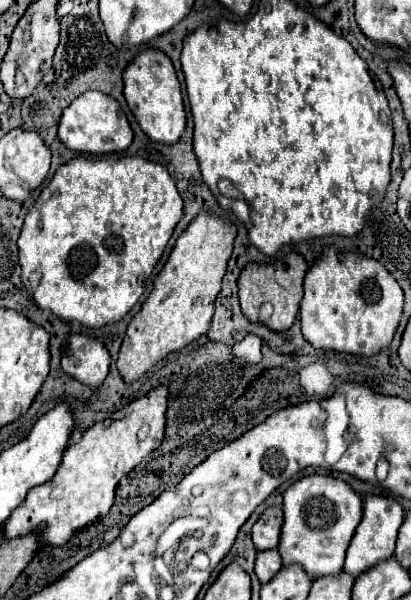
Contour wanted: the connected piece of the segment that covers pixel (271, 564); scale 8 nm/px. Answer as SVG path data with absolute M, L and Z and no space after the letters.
M269 550L269 552L259 552L257 560L255 560L255 574L259 578L261 584L267 584L277 570L281 570L281 556L277 550Z

